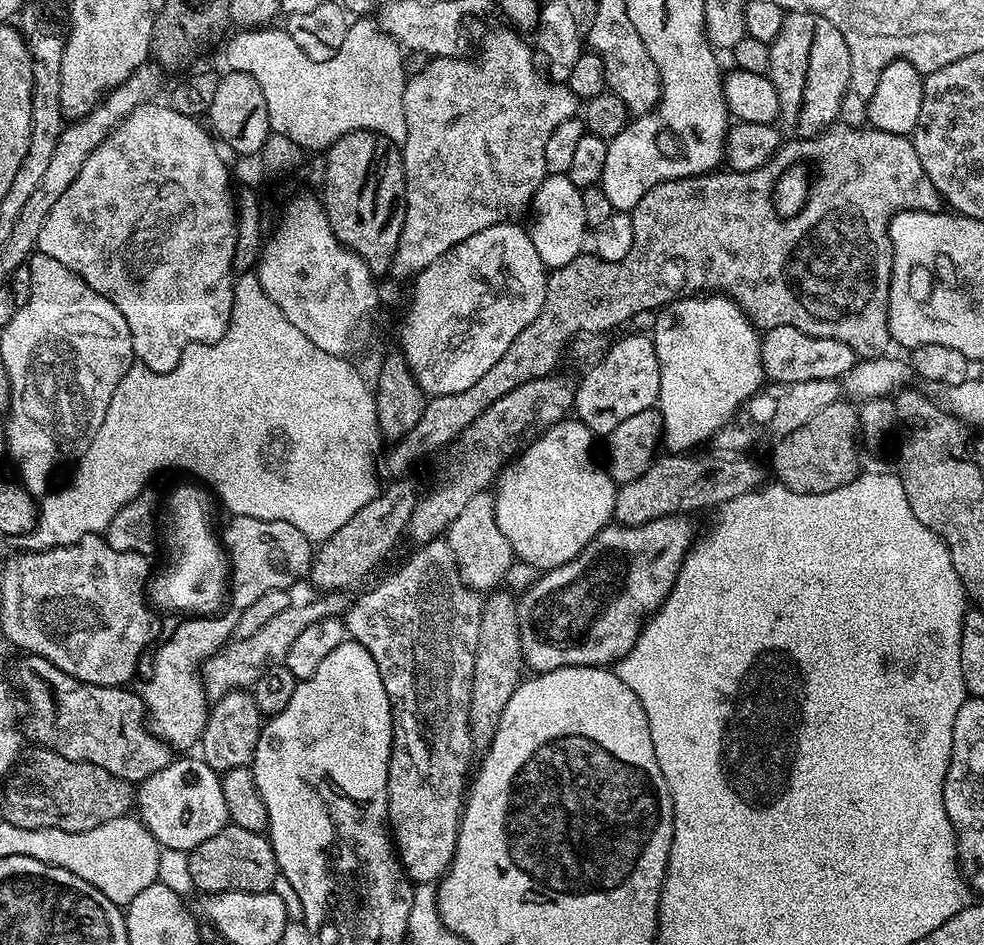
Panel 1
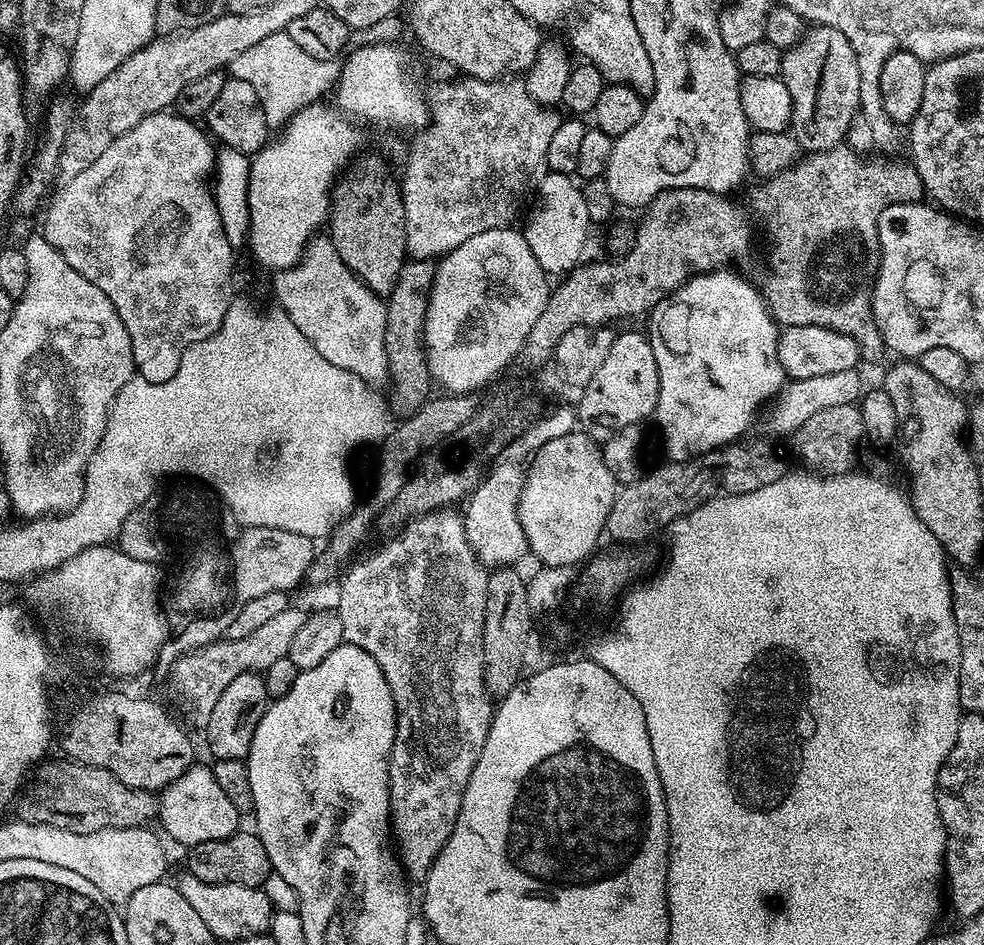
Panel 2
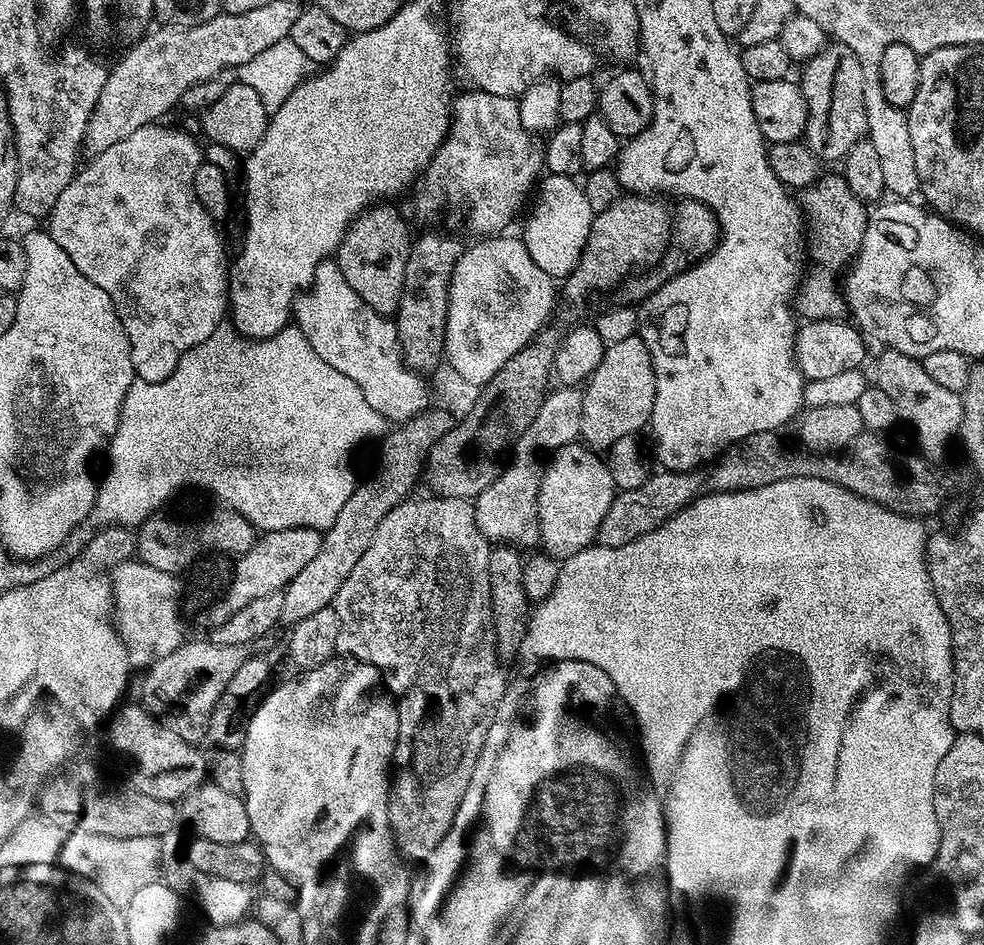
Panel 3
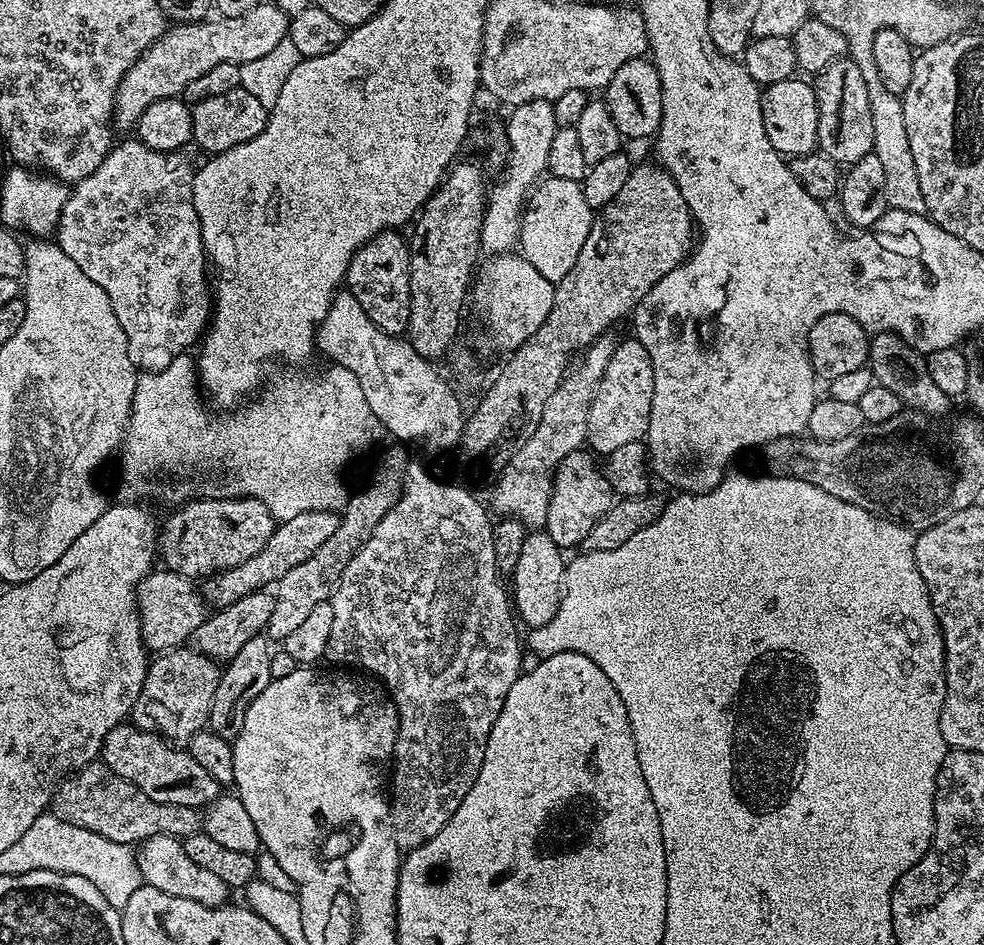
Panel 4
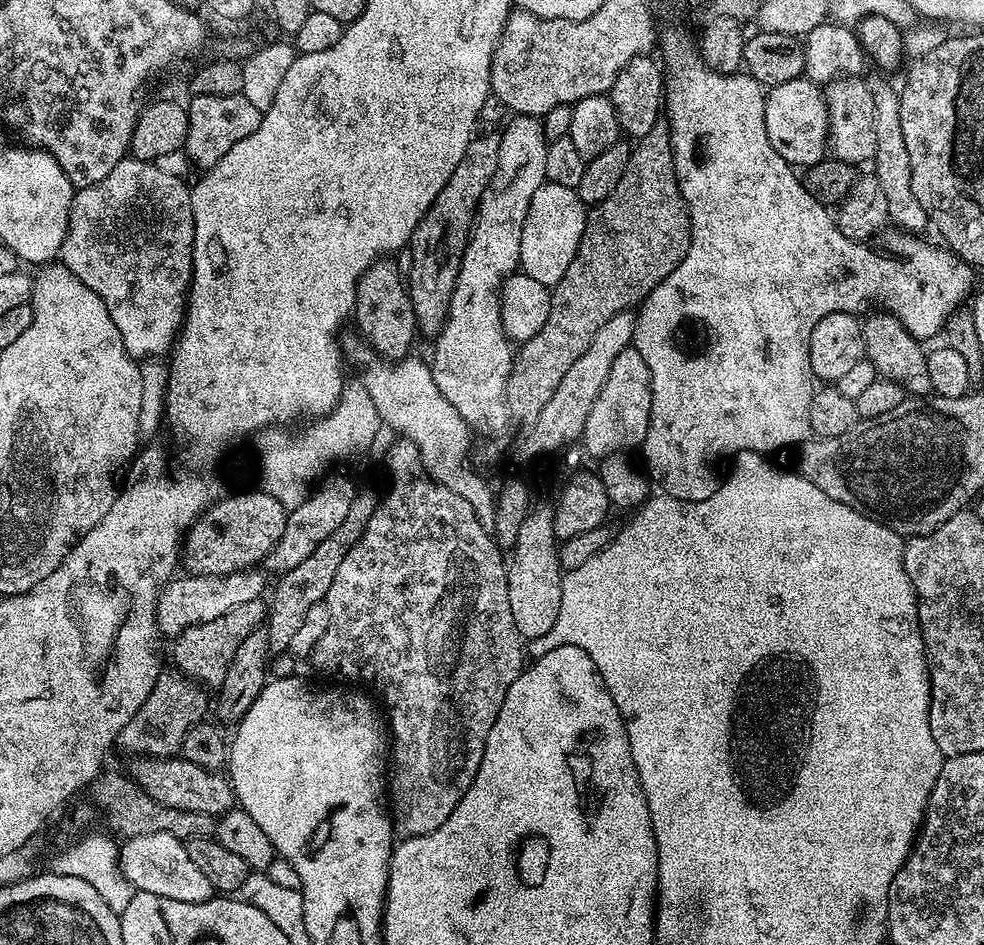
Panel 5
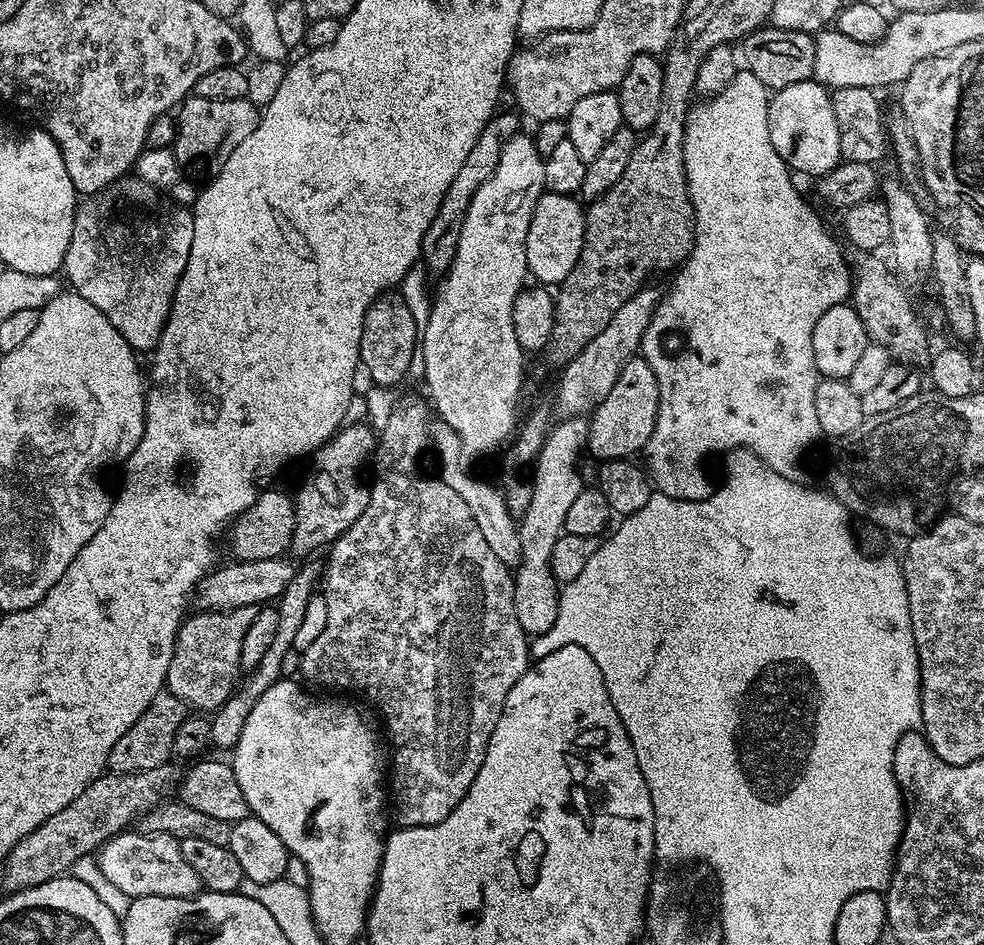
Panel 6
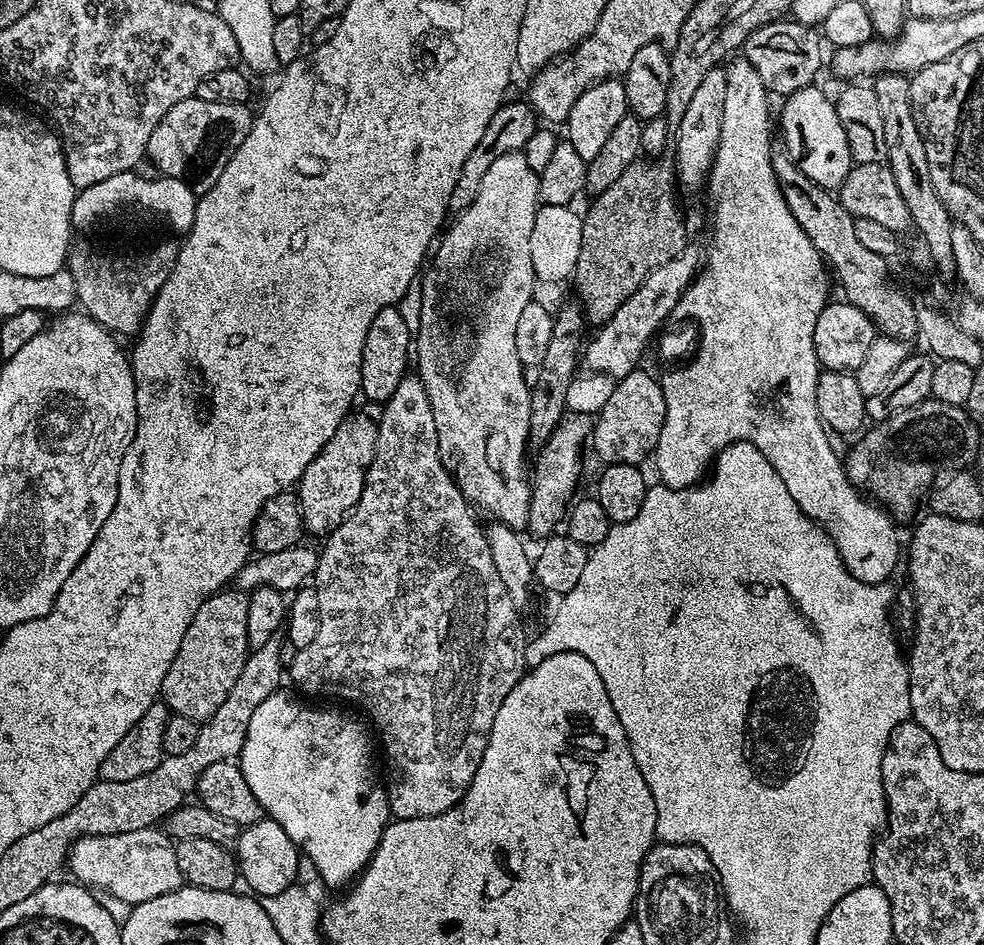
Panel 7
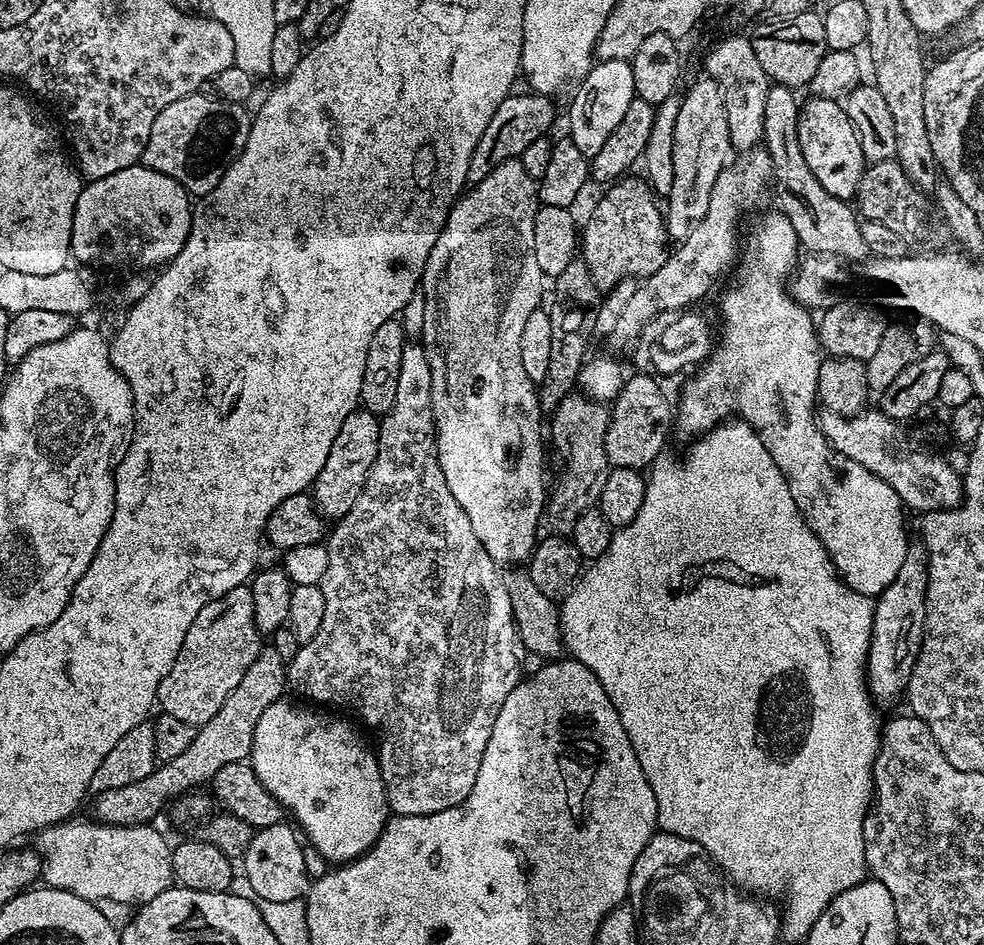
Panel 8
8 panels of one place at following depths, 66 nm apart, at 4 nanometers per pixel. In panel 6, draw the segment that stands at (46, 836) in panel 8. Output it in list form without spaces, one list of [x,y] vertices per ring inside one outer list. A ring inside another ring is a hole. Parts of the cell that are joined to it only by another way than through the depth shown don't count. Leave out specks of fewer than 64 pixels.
[[[129,830],[110,838],[98,849],[98,863],[102,874],[130,897],[165,896],[166,898],[186,898],[198,896],[202,885],[194,869],[186,866],[182,858],[180,841],[165,832],[141,832]]]

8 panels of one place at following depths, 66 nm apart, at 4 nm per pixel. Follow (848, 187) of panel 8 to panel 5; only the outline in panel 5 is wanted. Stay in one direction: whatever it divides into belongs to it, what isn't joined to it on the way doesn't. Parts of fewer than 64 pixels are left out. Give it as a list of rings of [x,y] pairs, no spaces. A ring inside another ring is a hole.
[[[807,78],[771,85],[762,100],[762,115],[766,118],[766,138],[770,138],[770,146],[774,146],[774,150],[778,150],[778,154],[782,154],[788,164],[801,164],[801,169],[807,170],[811,164],[825,159],[828,148],[828,111],[821,85]]]

